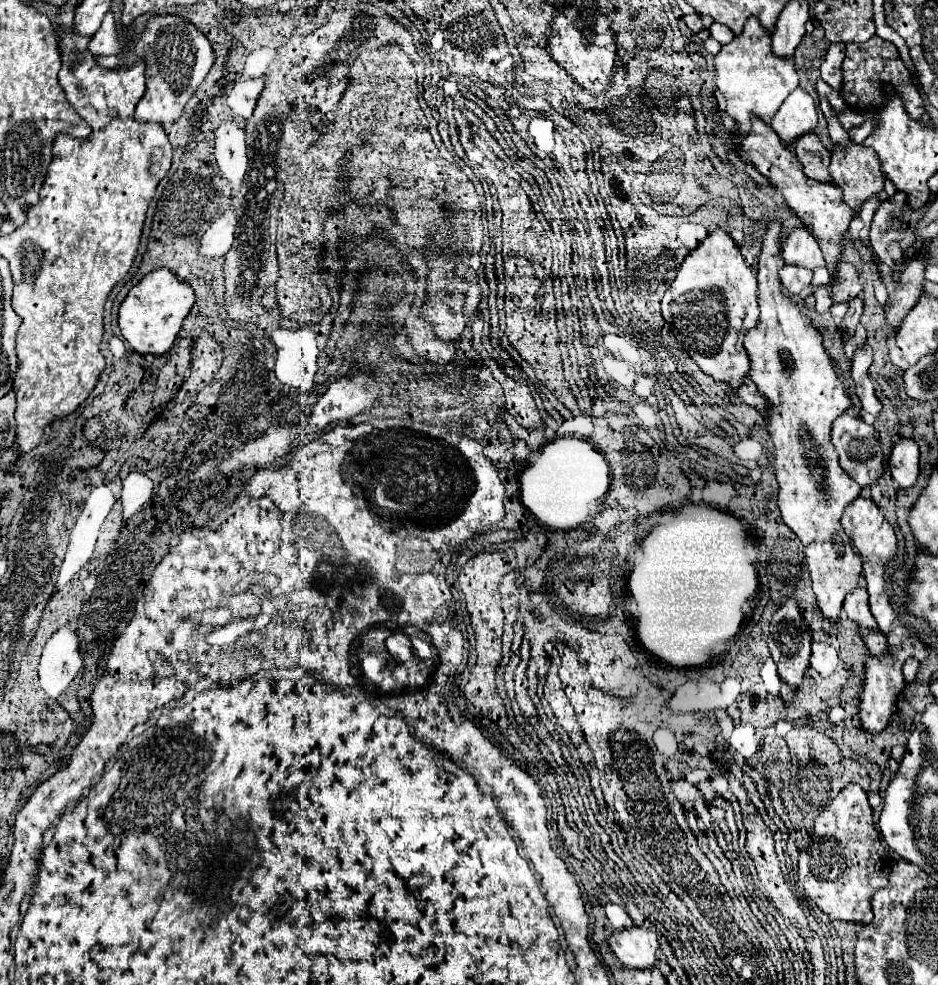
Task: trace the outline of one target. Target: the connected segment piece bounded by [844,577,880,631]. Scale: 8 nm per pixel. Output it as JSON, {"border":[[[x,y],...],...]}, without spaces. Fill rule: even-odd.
{"border":[[[860,577],[858,587],[854,589],[854,593],[850,593],[844,601],[844,611],[848,615],[848,619],[852,619],[854,623],[858,623],[864,629],[874,629],[880,631],[876,627],[876,619],[870,615],[870,607],[868,607],[868,593],[866,593],[866,581]]]}

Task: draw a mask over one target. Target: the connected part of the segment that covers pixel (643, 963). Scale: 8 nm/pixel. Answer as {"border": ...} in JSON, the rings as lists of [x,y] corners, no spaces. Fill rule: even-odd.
{"border":[[[640,927],[614,933],[610,939],[612,953],[630,969],[652,969],[658,961],[656,933]]]}

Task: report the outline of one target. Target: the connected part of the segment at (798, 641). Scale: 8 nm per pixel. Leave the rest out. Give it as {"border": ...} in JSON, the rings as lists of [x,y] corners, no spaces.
{"border":[[[786,599],[786,603],[774,613],[772,623],[770,623],[770,635],[768,635],[768,649],[778,665],[778,675],[784,683],[788,683],[792,689],[800,687],[804,681],[806,667],[810,663],[810,635],[808,635],[808,625],[802,619],[802,613],[798,609],[796,599]]]}

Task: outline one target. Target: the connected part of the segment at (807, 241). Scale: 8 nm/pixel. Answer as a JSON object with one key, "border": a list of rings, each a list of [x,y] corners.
{"border":[[[798,225],[792,229],[792,233],[788,235],[784,247],[782,247],[782,255],[784,261],[788,265],[800,265],[806,269],[816,269],[816,267],[824,267],[824,255],[816,243],[816,239],[812,237],[812,233]]]}

